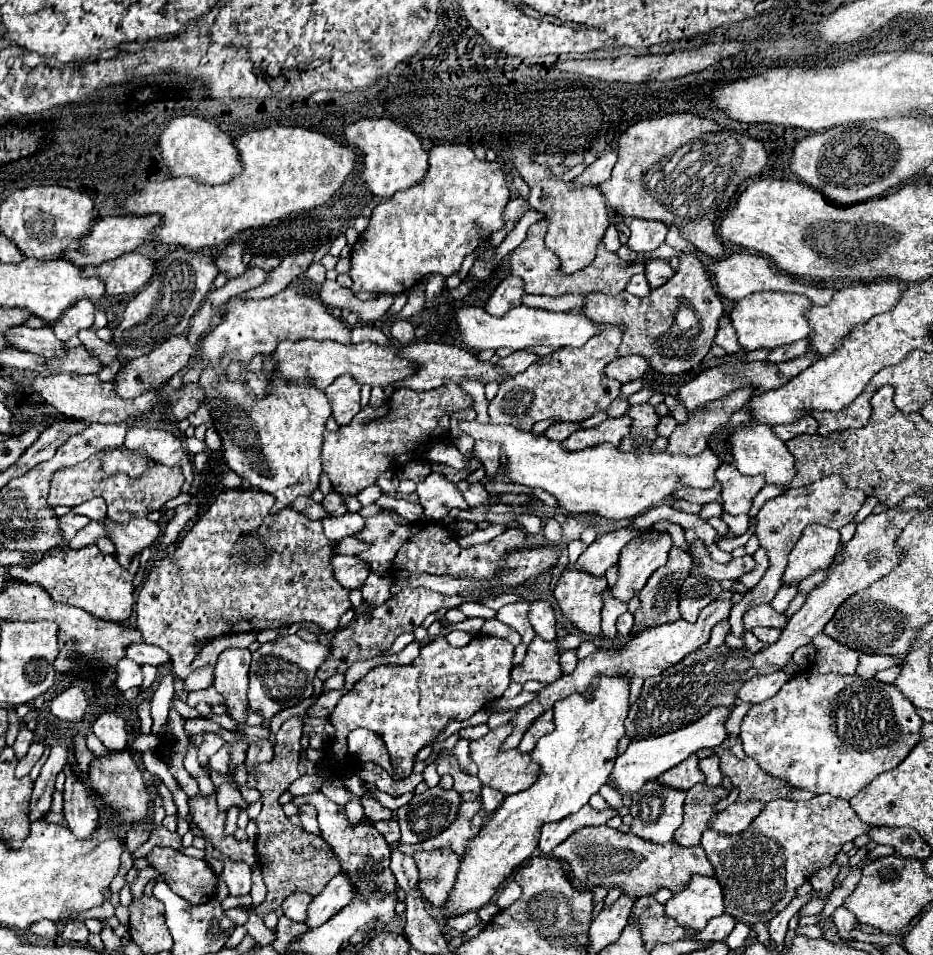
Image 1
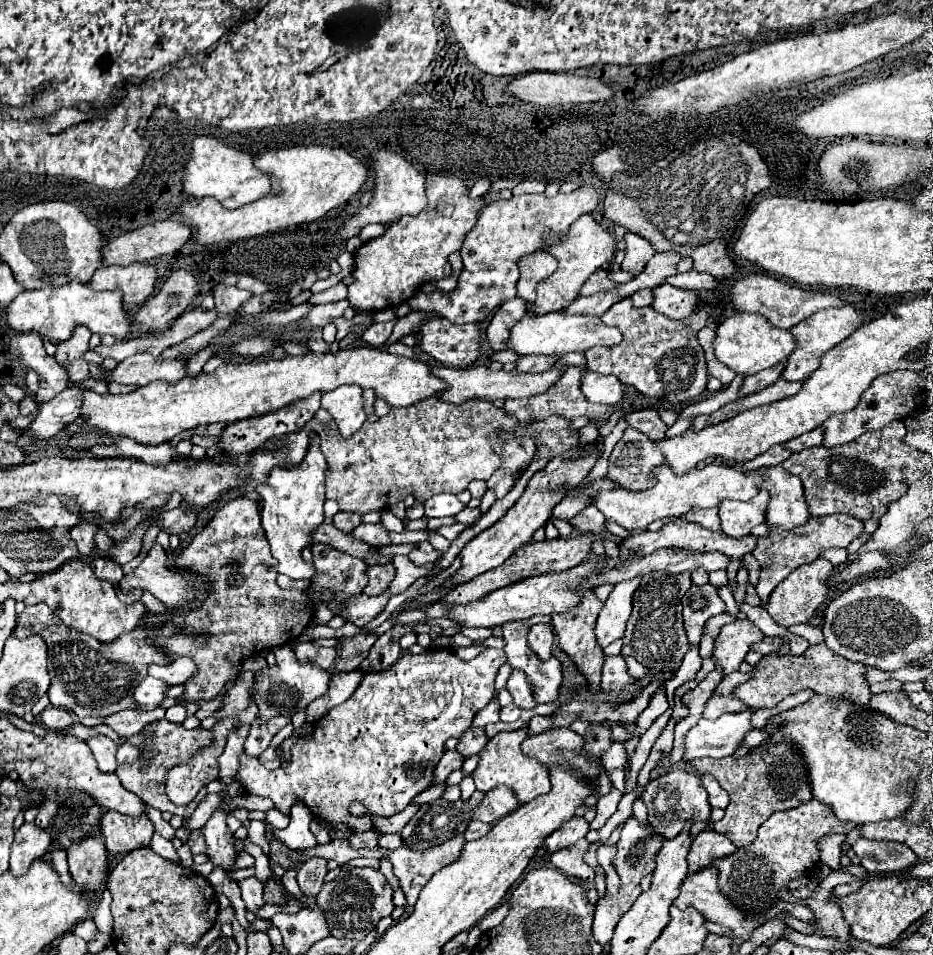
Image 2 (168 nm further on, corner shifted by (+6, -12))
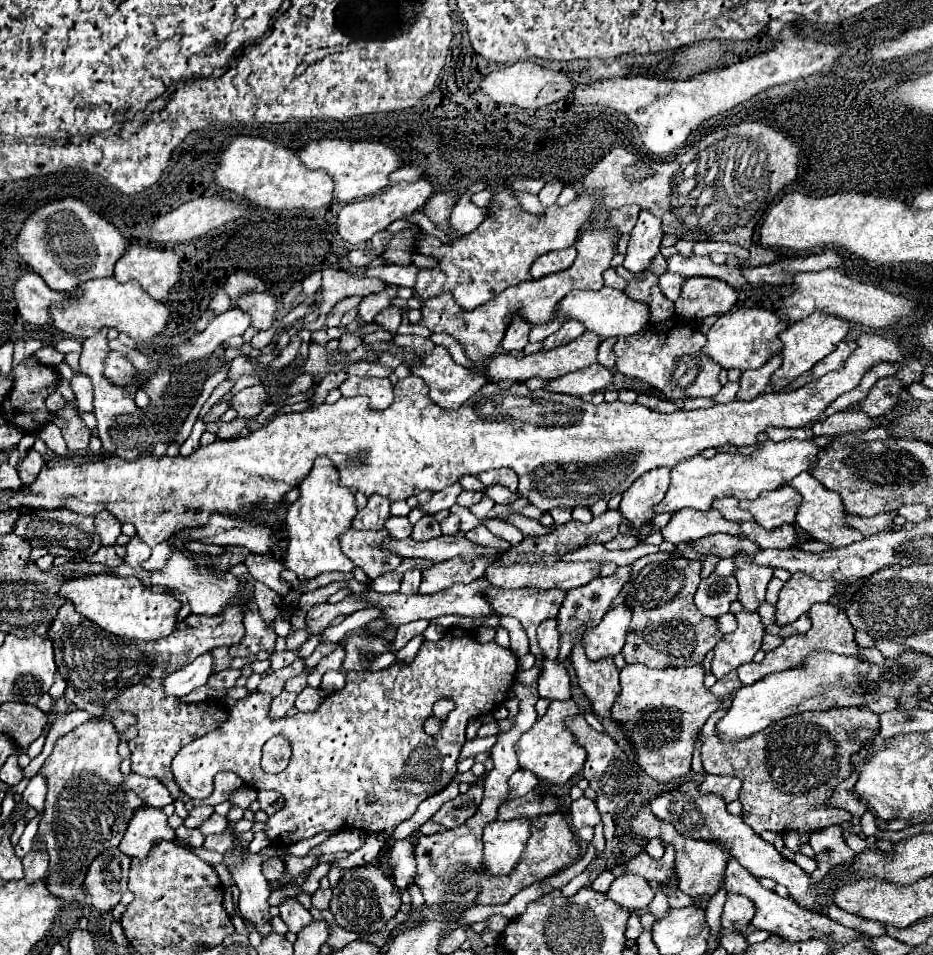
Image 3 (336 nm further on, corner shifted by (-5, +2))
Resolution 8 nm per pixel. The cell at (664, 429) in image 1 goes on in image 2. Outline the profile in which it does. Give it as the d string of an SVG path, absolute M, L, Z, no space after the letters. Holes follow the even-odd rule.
M642 409L642 411L634 411L634 413L626 413L624 419L630 427L648 435L652 441L660 441L666 437L668 425L660 419L660 413L656 409Z

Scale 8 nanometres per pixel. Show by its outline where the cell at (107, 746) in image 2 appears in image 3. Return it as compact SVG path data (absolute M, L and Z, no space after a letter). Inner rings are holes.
M87 721L73 729L71 733L57 739L53 753L41 767L41 773L49 781L47 801L45 801L45 815L41 817L37 839L45 843L45 851L49 853L49 871L47 871L47 885L53 895L59 895L63 901L73 903L81 895L81 883L85 881L85 871L89 863L105 849L117 847L127 823L133 815L135 807L141 807L143 801L129 789L119 789L123 783L123 775L119 771L121 755L117 753L117 731L111 721Z

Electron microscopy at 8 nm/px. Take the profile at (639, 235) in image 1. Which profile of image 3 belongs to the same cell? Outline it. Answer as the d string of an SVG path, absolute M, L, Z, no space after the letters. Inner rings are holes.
M641 211L637 225L631 231L623 267L631 273L647 269L659 253L661 237L663 237L661 221L655 215L651 215L649 211Z

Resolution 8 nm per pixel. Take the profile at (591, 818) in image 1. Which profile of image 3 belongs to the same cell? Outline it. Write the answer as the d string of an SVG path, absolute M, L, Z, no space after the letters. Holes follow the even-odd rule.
M581 797L581 799L573 801L571 807L569 807L569 813L571 813L571 825L573 825L575 831L585 827L585 825L595 827L601 821L601 813L597 811L595 801L591 801L587 797Z

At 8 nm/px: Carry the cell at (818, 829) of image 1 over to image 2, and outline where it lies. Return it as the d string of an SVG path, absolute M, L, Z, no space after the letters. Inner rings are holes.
M818 799L802 803L800 807L794 807L790 811L774 813L762 823L752 845L742 847L736 851L736 855L730 855L728 859L720 859L720 863L716 863L716 869L720 871L720 889L750 915L770 913L774 901L778 899L778 891L782 887L788 887L792 879L810 875L810 871L818 865L818 839L830 833L848 833L852 827L856 825L840 821L834 815L832 807L820 803Z

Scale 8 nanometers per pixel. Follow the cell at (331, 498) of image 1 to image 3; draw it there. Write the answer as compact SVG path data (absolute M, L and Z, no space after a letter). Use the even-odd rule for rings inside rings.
M369 495L367 497L367 505L363 509L359 509L359 513L353 517L353 527L361 529L361 531L377 531L383 527L385 519L391 515L389 513L389 499L381 497L381 495Z

